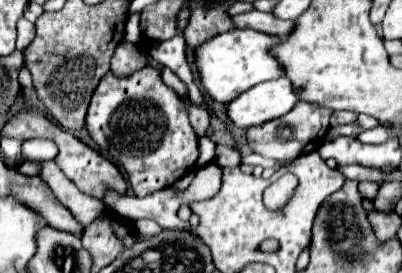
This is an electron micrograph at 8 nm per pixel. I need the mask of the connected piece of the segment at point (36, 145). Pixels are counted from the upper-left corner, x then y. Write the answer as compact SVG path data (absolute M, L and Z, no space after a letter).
M29 139L23 143L23 155L33 161L47 161L57 157L57 145L49 139Z

